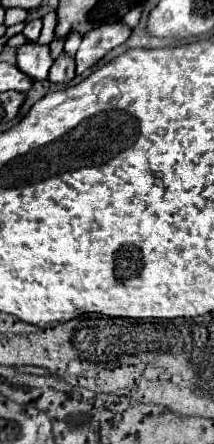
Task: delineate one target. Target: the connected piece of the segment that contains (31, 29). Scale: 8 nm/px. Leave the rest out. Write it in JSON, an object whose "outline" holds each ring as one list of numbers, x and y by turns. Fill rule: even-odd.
{"outline":[[30,20,30,22,26,22,26,28,22,30,22,34,26,36,28,42,32,42,40,36,40,30,42,30,42,20]]}

